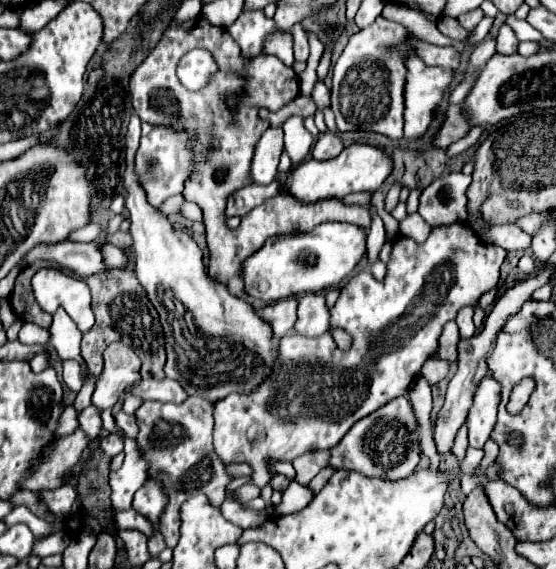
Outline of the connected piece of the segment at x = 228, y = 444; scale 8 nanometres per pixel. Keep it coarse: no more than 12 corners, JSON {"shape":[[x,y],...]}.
{"shape":[[463,223],[395,239],[331,333],[285,335],[271,377],[215,403],[223,461],[333,449],[407,393],[505,249]]}

